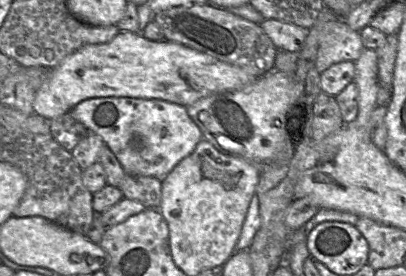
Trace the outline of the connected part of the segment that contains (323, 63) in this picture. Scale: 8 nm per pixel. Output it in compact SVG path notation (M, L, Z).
M335 18L328 21L320 31L319 49L316 59L316 69L321 74L331 65L342 62L355 62L365 50L361 35L358 31L353 30L341 18Z

